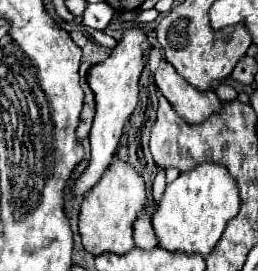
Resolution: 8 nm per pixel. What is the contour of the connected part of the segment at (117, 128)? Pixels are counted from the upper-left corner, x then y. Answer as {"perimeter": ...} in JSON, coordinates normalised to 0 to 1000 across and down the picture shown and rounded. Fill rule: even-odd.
{"perimeter":[[[554,100],[484,107],[477,137],[453,151],[430,203],[399,232],[360,240],[353,262],[345,262],[337,306],[368,343],[376,417],[368,417],[360,469],[353,469],[353,491],[345,491],[353,594],[345,594],[345,616],[329,624],[329,638],[291,668],[298,720],[329,720],[391,661],[391,646],[422,616],[422,601],[430,601],[430,587],[446,572],[446,550],[461,535],[477,469],[484,469],[500,424],[516,417],[516,402],[531,387],[531,328],[539,328],[531,299],[539,299],[539,277],[547,277],[547,262],[562,247],[547,159],[562,159],[562,144],[570,144],[570,114]]]}

